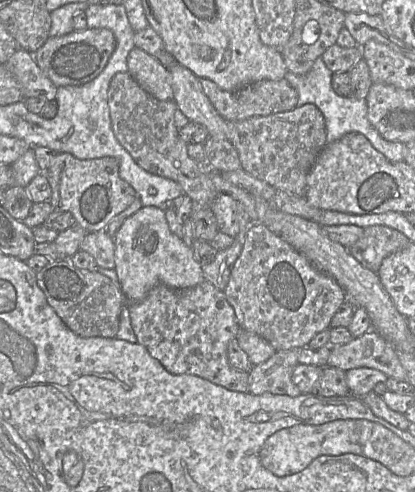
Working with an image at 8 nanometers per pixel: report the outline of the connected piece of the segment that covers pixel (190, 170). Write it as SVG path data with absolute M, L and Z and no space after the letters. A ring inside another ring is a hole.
M119 72L113 76L109 84L108 106L115 137L142 169L175 181L181 186L182 193L190 197L193 202L212 204L218 192L212 183L209 171L188 155L188 144L181 139L180 129L174 122L174 114L178 108L174 100L157 100L147 93L128 72Z

